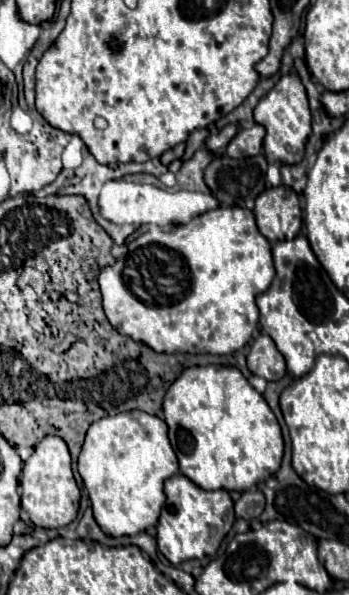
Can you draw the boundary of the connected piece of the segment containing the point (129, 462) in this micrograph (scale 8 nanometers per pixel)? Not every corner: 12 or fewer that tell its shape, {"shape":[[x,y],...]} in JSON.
{"shape":[[93,422],[79,474],[99,528],[155,526],[179,472],[167,424]]}

